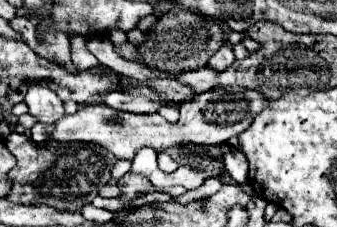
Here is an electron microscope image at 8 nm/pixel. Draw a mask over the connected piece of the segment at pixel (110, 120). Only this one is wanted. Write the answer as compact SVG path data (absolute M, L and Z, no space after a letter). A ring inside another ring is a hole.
M226 86L226 88L214 88L210 92L198 94L196 100L184 102L180 106L180 122L170 124L160 114L130 114L130 112L118 112L110 106L80 106L76 114L64 116L56 122L56 128L50 138L56 138L58 142L94 142L102 148L110 150L116 158L132 160L134 154L150 146L156 152L172 146L180 146L186 142L194 142L198 146L220 146L228 142L230 138L244 132L254 118L266 110L268 98L264 98L260 92L250 92L242 86Z

